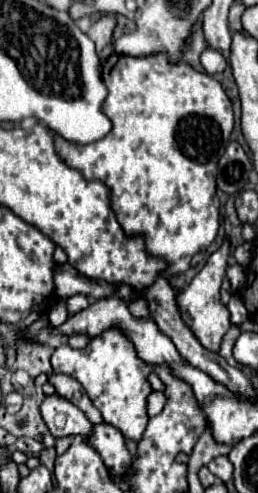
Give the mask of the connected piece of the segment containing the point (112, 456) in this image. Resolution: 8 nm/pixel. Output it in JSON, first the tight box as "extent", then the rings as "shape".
{"extent":[90,423,132,477],"shape":[[[98,423],[92,427],[92,441],[90,443],[100,457],[104,459],[104,465],[110,467],[118,477],[124,475],[124,469],[132,463],[132,455],[128,453],[124,445],[122,433],[108,423]]]}

